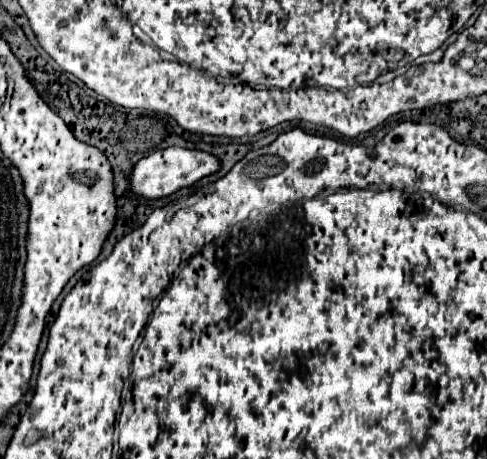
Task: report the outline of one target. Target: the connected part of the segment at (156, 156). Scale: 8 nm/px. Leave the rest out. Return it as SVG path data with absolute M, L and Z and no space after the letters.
M187 148L157 150L157 152L145 156L143 160L139 160L139 164L135 164L135 168L131 168L131 192L135 192L135 196L153 198L153 200L165 198L185 186L191 186L193 182L201 180L203 176L217 172L217 170L219 170L217 158L207 152L187 150Z

